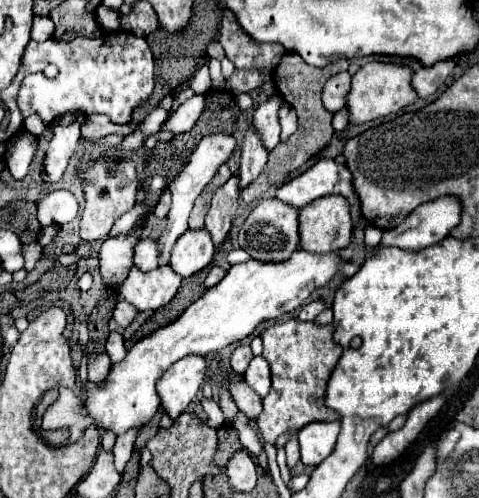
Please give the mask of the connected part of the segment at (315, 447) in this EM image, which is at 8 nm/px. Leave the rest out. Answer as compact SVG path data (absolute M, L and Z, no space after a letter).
M310 422L298 432L302 462L318 466L326 456L332 454L336 438L340 432L340 422Z

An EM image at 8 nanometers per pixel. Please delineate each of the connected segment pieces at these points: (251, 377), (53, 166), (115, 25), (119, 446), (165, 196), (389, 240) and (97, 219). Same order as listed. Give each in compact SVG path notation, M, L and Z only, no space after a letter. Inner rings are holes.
M256 356L248 370L244 372L244 382L260 396L264 398L270 392L270 366L262 356Z
M68 114L68 118L60 118L60 122L52 124L52 140L50 140L50 148L46 152L44 168L42 168L44 182L50 184L62 178L68 166L68 160L78 146L82 122L84 122L84 116Z
M100 4L96 8L96 18L98 18L98 24L102 28L102 32L116 32L116 30L122 30L122 22L120 22L120 14L116 14L116 10Z
M126 434L124 438L118 438L116 440L116 448L114 448L114 464L116 464L116 470L118 472L122 472L124 470L124 466L126 466L126 460L128 460L128 456L130 456L130 452L132 452L132 446L134 444L134 434Z
M164 188L162 196L160 196L160 202L158 202L158 204L156 204L156 208L154 208L154 214L156 214L158 218L164 218L164 216L168 214L168 210L170 210L170 198L172 198L170 190L168 190L168 188Z
M442 196L418 206L396 230L386 230L384 246L398 246L404 250L420 250L438 244L460 224L460 200L456 196Z
M112 158L98 160L98 172L86 172L78 168L78 176L84 182L86 192L86 208L80 220L80 236L84 241L108 238L112 224L134 208L138 194L138 178L132 162L118 162Z

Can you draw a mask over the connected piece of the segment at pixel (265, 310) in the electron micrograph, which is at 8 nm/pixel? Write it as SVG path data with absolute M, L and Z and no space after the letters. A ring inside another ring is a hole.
M296 250L292 258L278 264L264 264L258 260L234 264L222 278L222 282L208 288L202 298L190 304L174 322L138 340L128 350L126 358L110 368L102 386L90 380L82 384L82 388L86 390L84 408L88 418L102 432L112 432L116 438L132 428L148 424L160 408L156 382L174 362L178 362L186 354L212 354L216 350L222 350L228 344L250 336L262 320L272 320L294 312L338 270L346 276L356 274L356 266L342 264L338 254L308 254L304 250Z

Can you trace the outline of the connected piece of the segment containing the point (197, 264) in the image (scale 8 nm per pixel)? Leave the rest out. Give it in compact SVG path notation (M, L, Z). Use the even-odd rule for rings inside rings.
M206 228L186 230L174 244L170 254L170 266L182 274L182 278L192 276L194 272L202 270L210 264L214 256L214 242L212 234Z

